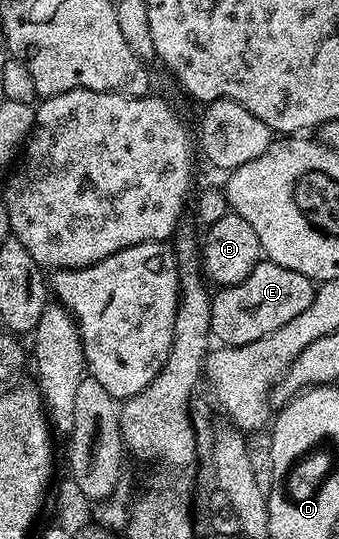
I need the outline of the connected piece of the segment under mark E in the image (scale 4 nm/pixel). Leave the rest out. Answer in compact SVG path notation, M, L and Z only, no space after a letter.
M262 261L242 281L233 287L221 287L212 295L210 321L212 333L223 346L237 347L250 345L250 341L258 341L258 337L266 337L266 333L274 333L274 329L282 329L286 321L303 313L310 301L314 301L317 284L302 273L294 273L294 269L282 269L282 265L274 265Z

